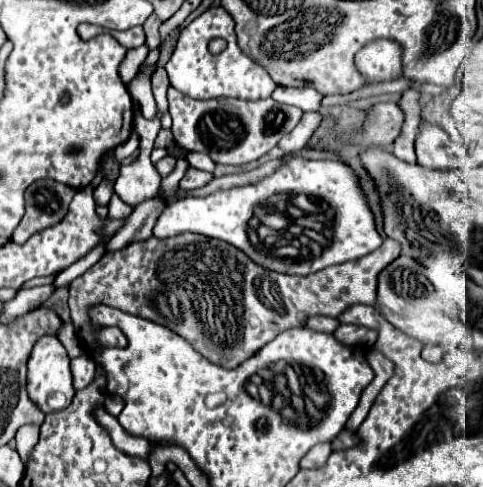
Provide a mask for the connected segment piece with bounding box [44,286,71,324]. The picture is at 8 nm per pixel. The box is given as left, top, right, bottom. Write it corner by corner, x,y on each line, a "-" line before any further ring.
68,286
58,288
44,306
52,308
62,318
62,322
71,323
70,310
68,310

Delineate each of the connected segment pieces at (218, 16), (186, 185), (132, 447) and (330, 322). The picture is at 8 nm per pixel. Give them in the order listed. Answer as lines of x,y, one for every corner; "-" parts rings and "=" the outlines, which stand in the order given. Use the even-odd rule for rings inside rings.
208,8
194,22
190,22
178,40
178,46
172,58
166,64
168,80
176,90
192,96
192,98
242,98
242,100
258,100
268,98
276,88
274,80
244,52
240,52
234,34
234,20
228,16
224,8
-
214,38
226,40
226,48
220,54
212,54
208,50
208,42
=
188,168
186,174
184,174
184,178
180,180
180,188
182,190
196,190
196,188
206,186
210,180
212,180
212,174
210,172
=
98,407
95,410
95,418
108,431
116,448
147,460
151,451
151,444
148,439
128,434
119,424
117,418
108,414
103,407
=
312,316
308,318
308,326
312,330
318,330
318,332
334,332
338,328
338,320
336,318
330,318
330,316

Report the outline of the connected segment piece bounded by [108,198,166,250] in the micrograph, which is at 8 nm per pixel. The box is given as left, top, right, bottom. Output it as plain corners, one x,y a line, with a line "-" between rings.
162,198
146,200
144,204
138,204
134,212
128,216
126,224
120,228
120,232
108,242
108,250
118,250
124,248
128,242
138,242
144,240
152,234
152,228
166,204

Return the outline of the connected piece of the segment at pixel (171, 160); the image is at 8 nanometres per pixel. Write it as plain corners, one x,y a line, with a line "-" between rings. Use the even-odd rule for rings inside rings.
164,156
164,158
162,158
160,162
156,162
154,166
156,166
156,170
158,170
160,176
168,176
168,174
174,170
174,166
176,166
176,158
174,158
174,156

